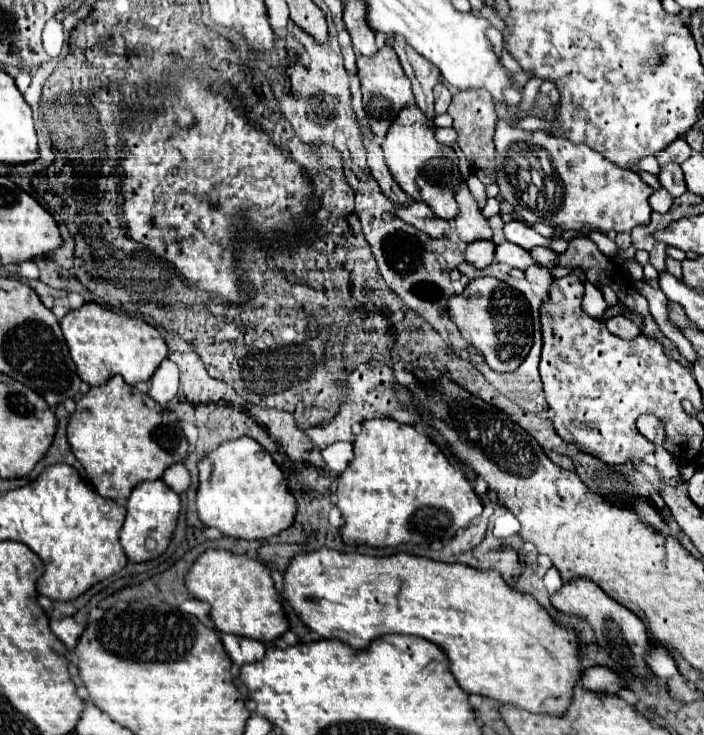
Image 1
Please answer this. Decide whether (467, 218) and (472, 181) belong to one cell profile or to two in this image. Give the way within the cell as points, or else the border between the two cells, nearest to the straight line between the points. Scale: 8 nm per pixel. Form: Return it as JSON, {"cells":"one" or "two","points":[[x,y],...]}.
{"cells":"two","points":[[465,181],[467,183],[467,186],[469,187],[469,190],[471,191],[471,194],[477,201],[480,210],[482,211]]}

